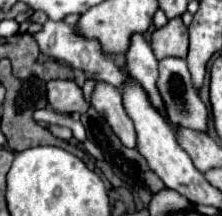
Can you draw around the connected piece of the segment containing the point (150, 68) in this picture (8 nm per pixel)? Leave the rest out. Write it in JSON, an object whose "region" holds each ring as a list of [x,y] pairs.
{"region":[[[133,33],[125,59],[127,59],[125,71],[145,89],[145,93],[149,93],[151,105],[169,121],[169,115],[165,113],[165,103],[161,101],[161,93],[157,93],[157,77],[159,77],[157,63],[159,61],[155,59],[151,45],[145,41],[141,33]]]}

